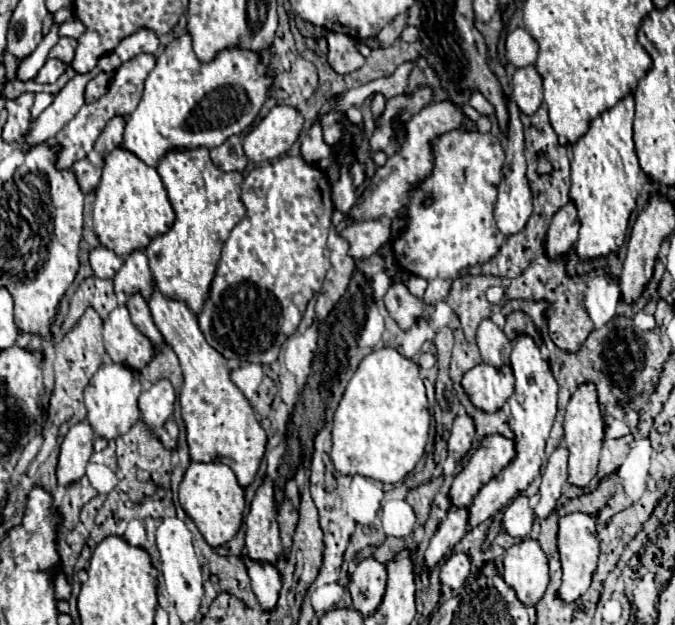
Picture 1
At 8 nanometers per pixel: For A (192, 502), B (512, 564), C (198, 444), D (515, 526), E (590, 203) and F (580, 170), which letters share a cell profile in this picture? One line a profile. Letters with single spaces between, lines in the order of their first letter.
A
B
C
D
E F

